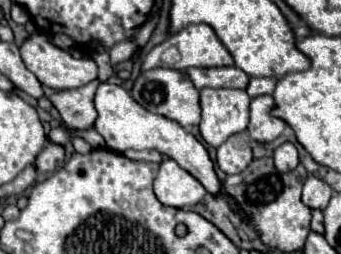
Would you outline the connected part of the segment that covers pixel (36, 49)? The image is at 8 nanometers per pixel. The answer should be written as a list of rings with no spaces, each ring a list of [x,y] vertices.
[[[41,30],[33,32],[29,36],[29,40],[21,46],[21,58],[23,58],[25,66],[39,78],[39,82],[53,90],[75,90],[79,86],[85,86],[87,82],[97,80],[97,64],[91,56],[79,58],[79,60],[73,58],[69,52],[53,46]]]

